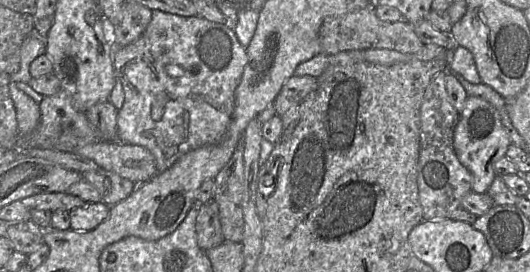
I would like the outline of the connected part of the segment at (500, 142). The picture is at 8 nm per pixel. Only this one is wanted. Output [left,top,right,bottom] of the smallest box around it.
[453,96,511,193]

